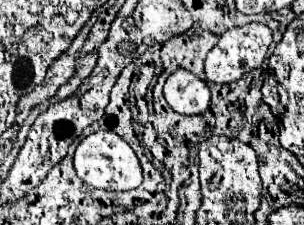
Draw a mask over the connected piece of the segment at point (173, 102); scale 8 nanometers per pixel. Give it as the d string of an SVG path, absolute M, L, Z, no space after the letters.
M184 68L166 80L164 98L168 106L180 114L202 114L210 106L208 84Z

